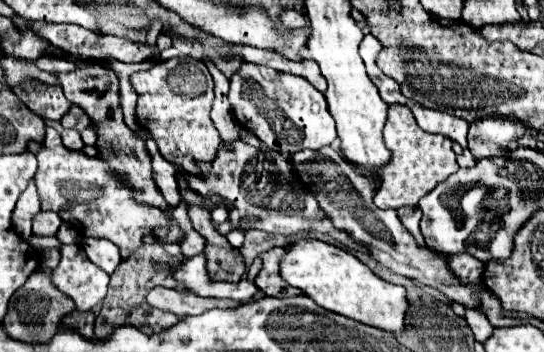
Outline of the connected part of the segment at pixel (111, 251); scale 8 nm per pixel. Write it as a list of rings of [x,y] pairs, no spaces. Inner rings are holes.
[[[83,240],[83,248],[89,260],[107,274],[113,274],[121,264],[121,254],[117,246],[113,246],[113,242],[109,240]]]

